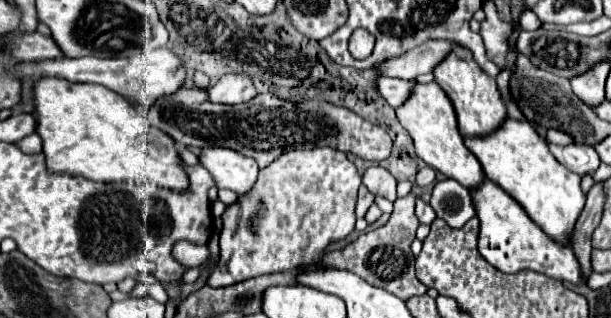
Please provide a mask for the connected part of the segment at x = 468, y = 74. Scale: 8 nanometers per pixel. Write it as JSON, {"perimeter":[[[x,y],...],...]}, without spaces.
{"perimeter":[[[456,46],[442,60],[442,64],[438,64],[438,68],[434,70],[434,76],[436,76],[436,82],[442,86],[442,90],[446,90],[448,98],[454,104],[454,110],[458,116],[458,128],[460,128],[460,134],[464,138],[488,136],[488,134],[496,132],[496,128],[498,128],[498,124],[502,124],[502,120],[506,120],[506,106],[504,106],[500,92],[496,88],[496,80],[486,76],[478,68],[470,50]]]}

